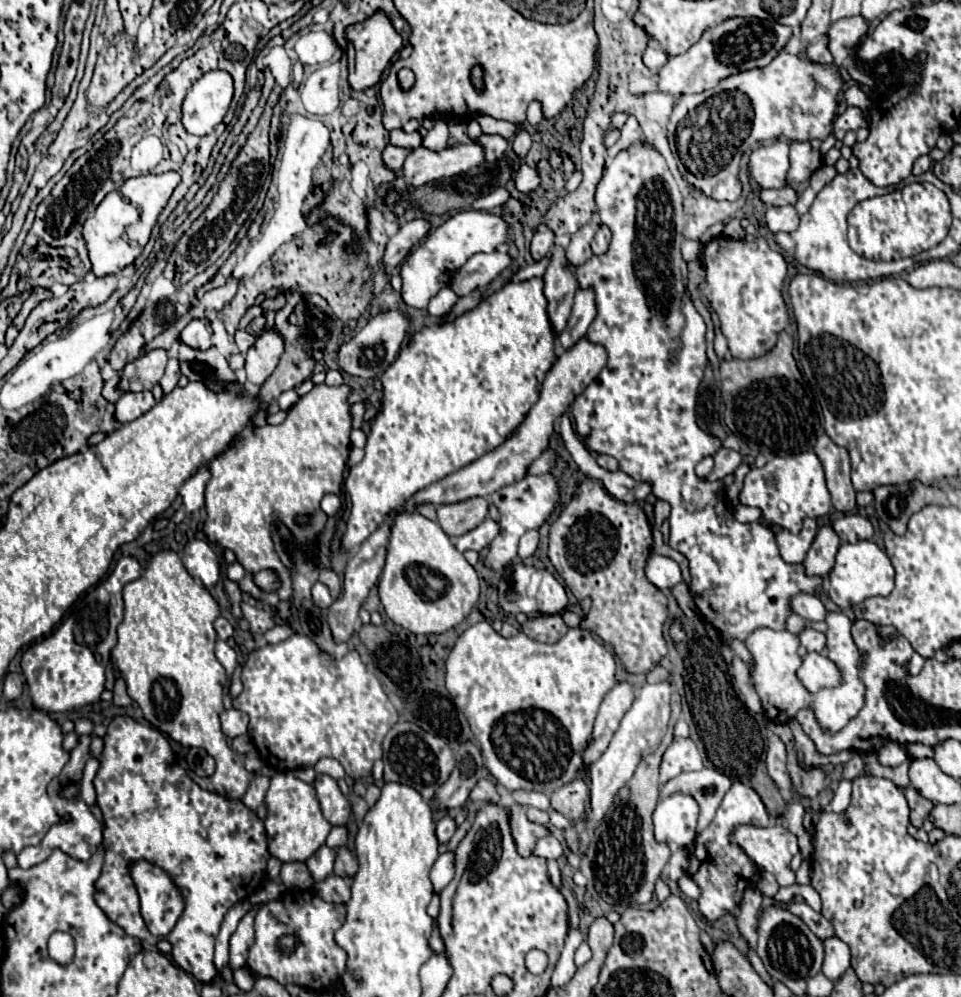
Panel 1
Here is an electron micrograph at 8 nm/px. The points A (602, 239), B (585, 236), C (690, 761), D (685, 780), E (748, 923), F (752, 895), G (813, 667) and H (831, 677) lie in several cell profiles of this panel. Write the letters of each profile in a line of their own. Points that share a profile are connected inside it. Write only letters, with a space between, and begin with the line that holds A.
A
B
C
D
E F
G H

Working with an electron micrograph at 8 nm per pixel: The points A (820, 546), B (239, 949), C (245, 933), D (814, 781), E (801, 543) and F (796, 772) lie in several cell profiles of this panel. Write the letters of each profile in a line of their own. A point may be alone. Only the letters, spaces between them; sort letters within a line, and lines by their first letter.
A
B C
D F
E

